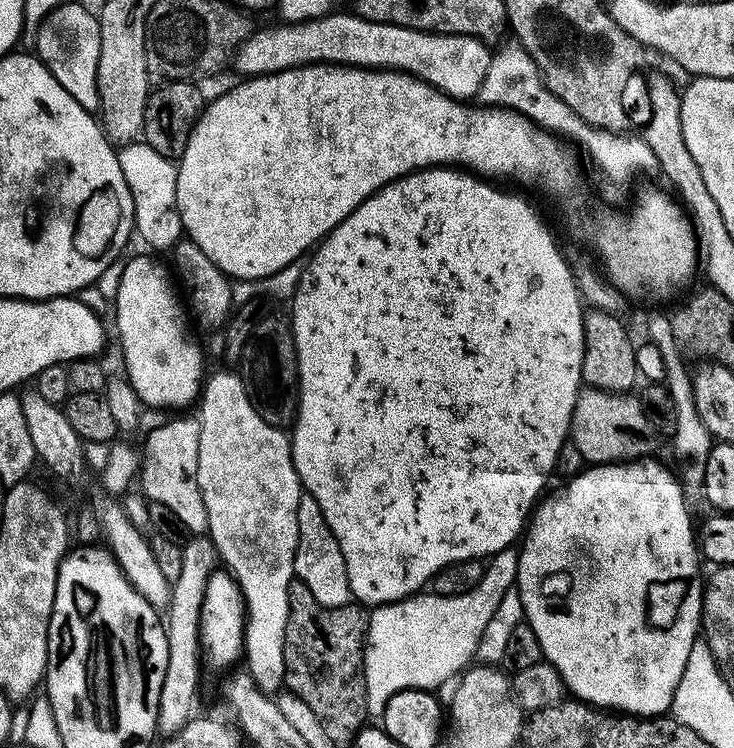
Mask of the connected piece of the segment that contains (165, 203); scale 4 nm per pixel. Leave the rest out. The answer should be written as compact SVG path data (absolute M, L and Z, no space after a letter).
M142 140L123 145L118 151L119 166L135 202L135 233L152 248L167 251L179 243L183 235L181 214L177 210L178 166L163 158Z

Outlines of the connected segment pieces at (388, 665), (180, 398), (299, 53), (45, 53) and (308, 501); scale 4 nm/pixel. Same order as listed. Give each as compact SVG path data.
M504 548L496 552L485 565L482 581L460 595L434 595L419 592L394 603L377 605L369 613L367 642L364 650L364 677L367 688L367 710L371 717L379 717L391 696L406 689L435 691L436 687L459 675L472 661L490 622L493 620L506 592L515 585L517 549Z
M136 256L129 264L127 262L123 265L121 284L114 299L116 328L120 331L120 348L124 351L124 368L128 371L124 371L126 379L135 390L141 405L148 407L149 404L152 408L184 408L191 400L193 403L202 391L202 377L205 375L200 348L195 338L188 333L189 317L185 305L174 284L173 288L158 261L148 256Z
M341 10L333 11L326 16L319 16L317 20L302 20L299 22L276 22L273 28L264 28L261 30L253 31L250 38L246 38L246 42L242 42L242 46L236 51L234 57L234 68L241 73L239 74L244 78L251 78L254 76L269 76L275 72L282 70L290 70L291 68L301 68L307 64L346 64L350 68L374 68L377 70L395 70L398 72L406 72L410 76L417 76L419 80L424 80L425 83L432 88L436 88L439 92L444 92L445 95L451 96L452 99L461 102L468 102L479 93L482 86L482 78L486 78L486 70L490 66L493 58L493 53L488 48L489 45L482 40L475 40L472 36L439 36L436 32L419 32L413 28L403 28L402 26L394 26L393 24L379 24L378 22L370 22L363 20L360 16L353 14L351 11L340 12Z
M65 2L40 24L36 35L35 55L54 74L58 86L78 102L87 112L95 113L98 102L98 50L102 50L100 22L95 11L80 4Z
M307 494L301 495L298 502L298 546L294 554L295 579L301 580L314 594L315 600L322 606L342 606L352 600L350 582L346 578L346 558L342 558L342 549L338 547L338 538L326 526L326 514L322 514L322 506L314 502Z

